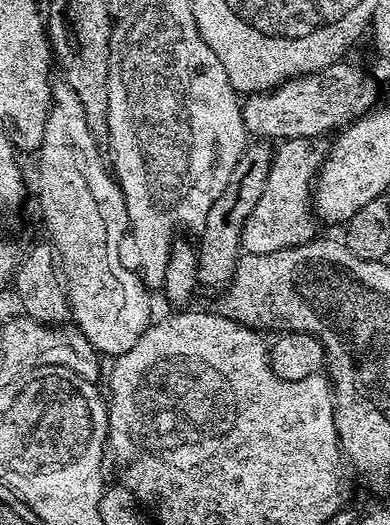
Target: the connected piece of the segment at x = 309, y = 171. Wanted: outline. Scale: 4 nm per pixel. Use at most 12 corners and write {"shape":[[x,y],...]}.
{"shape":[[277,143],[264,196],[242,229],[245,253],[310,241],[312,191],[327,151]]}

